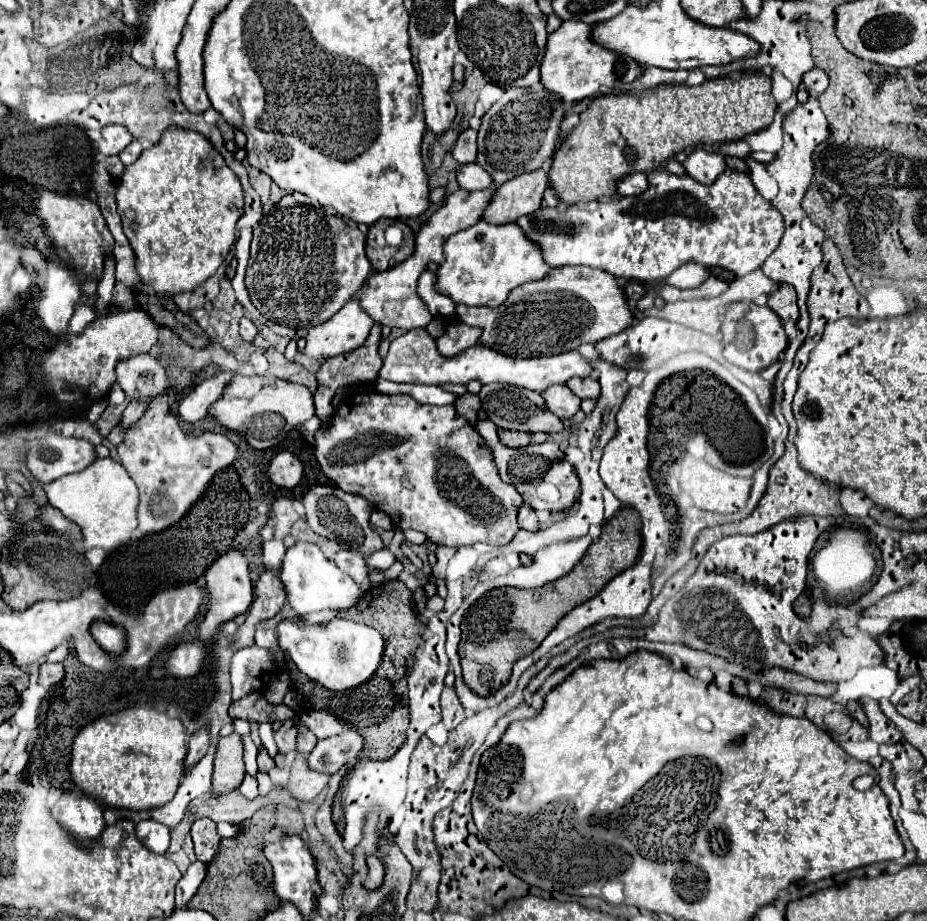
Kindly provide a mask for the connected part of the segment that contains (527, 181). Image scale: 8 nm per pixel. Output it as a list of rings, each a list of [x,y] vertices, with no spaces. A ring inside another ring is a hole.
[[[543,170],[521,174],[495,190],[493,200],[483,210],[481,220],[489,224],[515,222],[519,216],[531,214],[541,206],[545,188],[547,188],[547,174]]]

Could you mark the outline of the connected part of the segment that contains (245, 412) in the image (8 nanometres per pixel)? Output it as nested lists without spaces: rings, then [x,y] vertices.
[[[237,374],[233,384],[229,384],[229,390],[223,392],[221,400],[213,404],[209,414],[219,424],[243,434],[253,448],[267,450],[277,446],[289,434],[289,430],[307,422],[315,414],[315,404],[311,390],[301,384],[293,384],[275,376],[259,378]]]

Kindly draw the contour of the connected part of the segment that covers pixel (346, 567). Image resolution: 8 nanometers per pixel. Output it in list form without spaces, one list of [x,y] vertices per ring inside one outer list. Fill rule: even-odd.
[[[341,550],[335,554],[335,564],[345,572],[349,574],[361,590],[367,590],[371,588],[371,580],[369,580],[369,568],[363,560],[361,554],[355,554],[355,552],[349,552],[349,550]]]

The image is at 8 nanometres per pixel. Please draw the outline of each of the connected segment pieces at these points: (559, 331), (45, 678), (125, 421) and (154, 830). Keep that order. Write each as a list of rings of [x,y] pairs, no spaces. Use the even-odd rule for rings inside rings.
[[[565,266],[565,268],[549,270],[549,274],[541,280],[525,282],[513,288],[505,304],[501,304],[499,308],[477,308],[477,306],[455,304],[455,320],[467,326],[481,328],[483,334],[479,338],[479,344],[495,348],[501,354],[513,358],[541,358],[541,356],[555,356],[555,354],[575,350],[583,342],[599,342],[607,336],[613,336],[631,324],[633,314],[627,308],[625,294],[617,284],[617,280],[605,276],[605,272],[597,272],[595,268]]]
[[[41,664],[39,668],[39,684],[41,686],[51,686],[57,684],[63,678],[63,666],[61,664]]]
[[[131,400],[129,406],[127,406],[125,412],[123,412],[121,424],[123,424],[123,426],[135,424],[139,418],[143,418],[143,414],[145,414],[147,408],[149,408],[149,400]]]
[[[143,820],[137,824],[139,840],[155,854],[165,854],[169,848],[169,828],[155,820]]]

